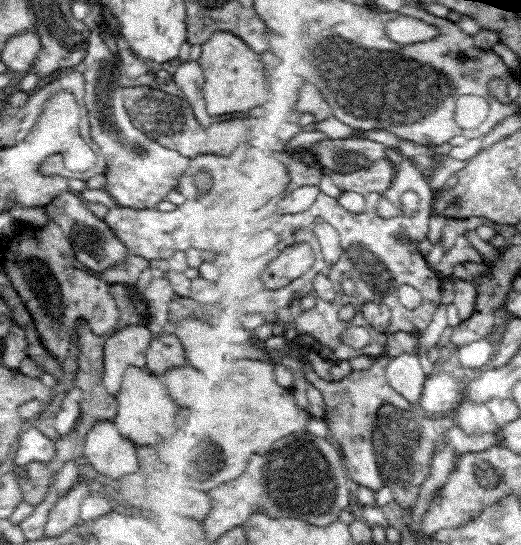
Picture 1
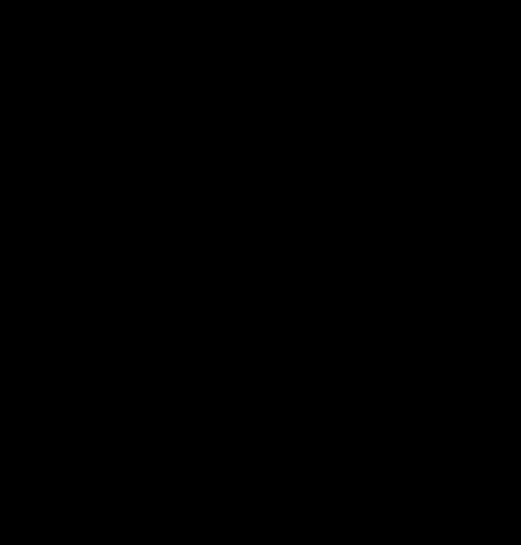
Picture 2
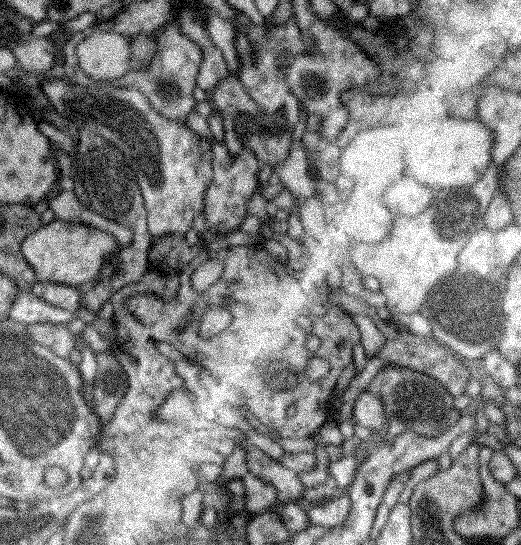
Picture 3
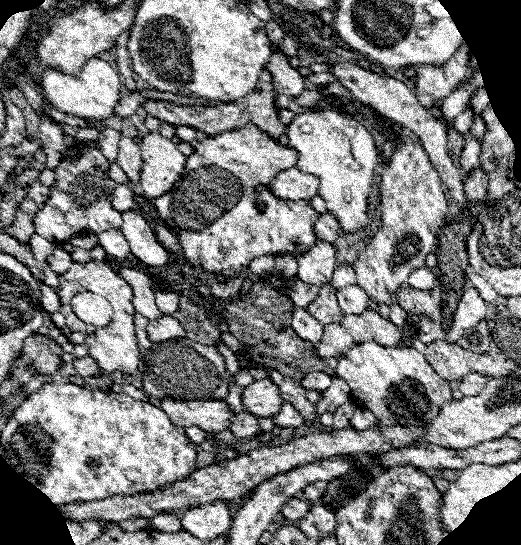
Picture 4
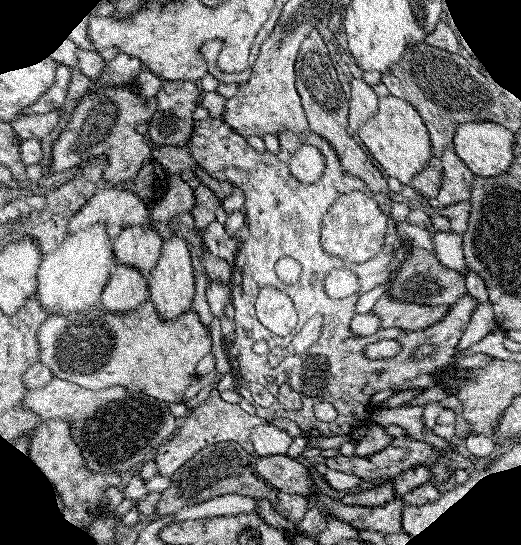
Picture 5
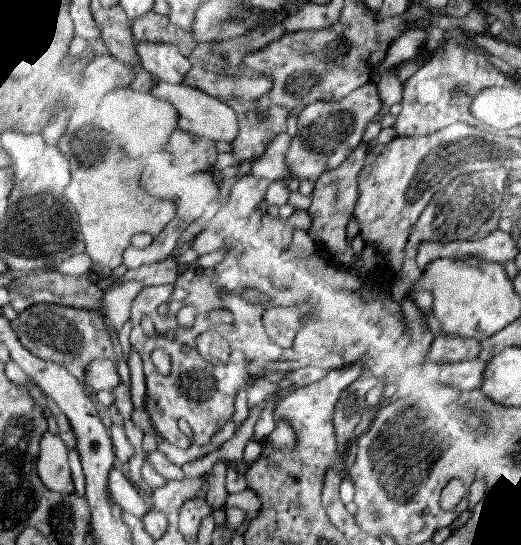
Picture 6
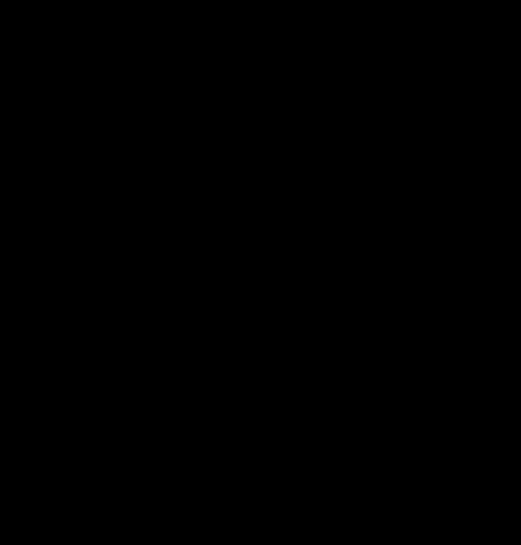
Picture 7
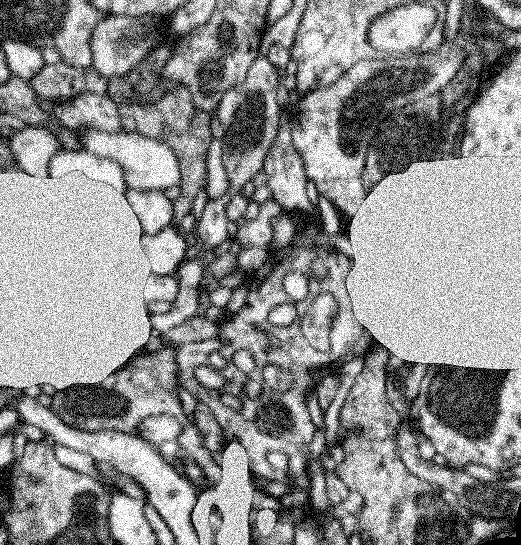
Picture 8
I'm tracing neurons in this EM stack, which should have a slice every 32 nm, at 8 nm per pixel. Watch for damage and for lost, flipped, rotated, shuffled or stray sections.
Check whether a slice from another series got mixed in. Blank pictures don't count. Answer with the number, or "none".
4

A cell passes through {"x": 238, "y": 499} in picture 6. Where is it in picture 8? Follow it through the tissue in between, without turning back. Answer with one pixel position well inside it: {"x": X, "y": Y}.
{"x": 354, "y": 503}

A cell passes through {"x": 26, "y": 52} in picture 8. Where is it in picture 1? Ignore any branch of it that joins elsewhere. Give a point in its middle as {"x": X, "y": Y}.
{"x": 33, "y": 447}

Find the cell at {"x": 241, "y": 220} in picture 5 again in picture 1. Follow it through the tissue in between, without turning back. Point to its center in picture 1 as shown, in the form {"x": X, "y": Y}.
{"x": 210, "y": 273}

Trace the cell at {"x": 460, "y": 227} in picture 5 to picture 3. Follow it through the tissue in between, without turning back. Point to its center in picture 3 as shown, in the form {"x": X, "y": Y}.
{"x": 56, "y": 338}

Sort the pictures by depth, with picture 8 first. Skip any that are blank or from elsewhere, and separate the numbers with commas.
8, 6, 3, 1, 5

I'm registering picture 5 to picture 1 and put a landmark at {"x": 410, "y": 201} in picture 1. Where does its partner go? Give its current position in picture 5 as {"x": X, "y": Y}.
{"x": 421, "y": 354}

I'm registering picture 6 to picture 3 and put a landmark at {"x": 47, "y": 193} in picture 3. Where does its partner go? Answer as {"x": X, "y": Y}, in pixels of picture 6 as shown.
{"x": 519, "y": 242}

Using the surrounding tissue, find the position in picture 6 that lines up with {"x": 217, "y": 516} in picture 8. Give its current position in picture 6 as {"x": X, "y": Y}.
{"x": 125, "y": 478}

